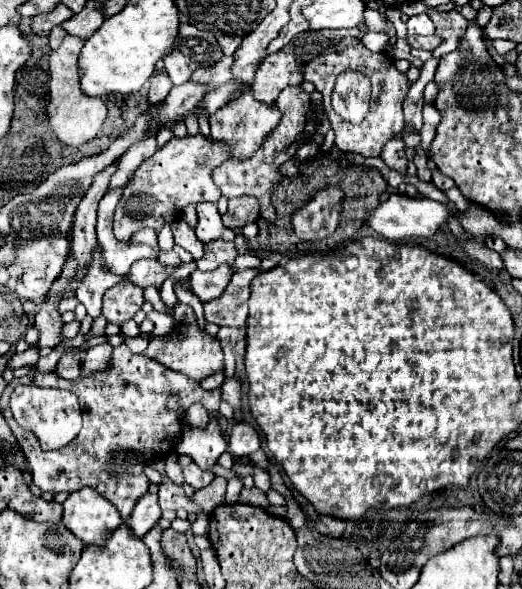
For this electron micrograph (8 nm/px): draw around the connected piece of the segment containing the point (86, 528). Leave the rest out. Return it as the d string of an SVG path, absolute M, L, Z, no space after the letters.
M81 488L63 502L63 524L81 542L101 548L121 524L121 516L93 488Z

